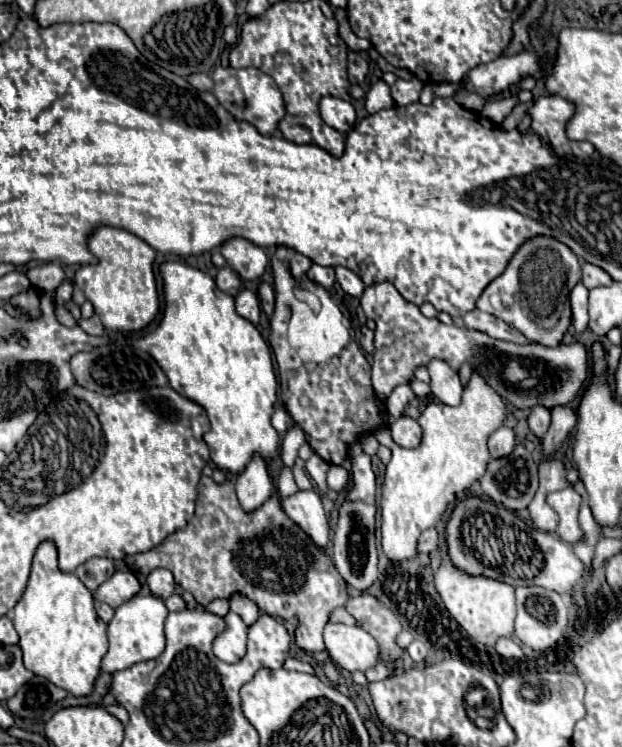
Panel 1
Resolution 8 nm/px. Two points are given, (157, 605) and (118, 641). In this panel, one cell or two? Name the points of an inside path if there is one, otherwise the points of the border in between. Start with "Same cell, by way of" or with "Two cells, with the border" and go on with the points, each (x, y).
Same cell, by way of (138, 618), (135, 636)

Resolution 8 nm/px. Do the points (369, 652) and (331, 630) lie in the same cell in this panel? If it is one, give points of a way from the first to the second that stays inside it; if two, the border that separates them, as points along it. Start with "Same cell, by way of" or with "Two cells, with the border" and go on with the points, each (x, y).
Same cell, by way of (346, 649)

